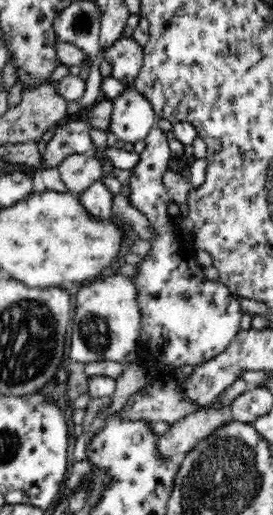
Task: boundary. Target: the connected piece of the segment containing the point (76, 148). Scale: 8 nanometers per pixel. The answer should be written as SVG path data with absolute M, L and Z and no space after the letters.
M84 116L69 118L59 127L47 144L43 158L47 168L57 167L66 156L85 152L92 152L98 156L100 149L92 143L89 136L90 126Z

